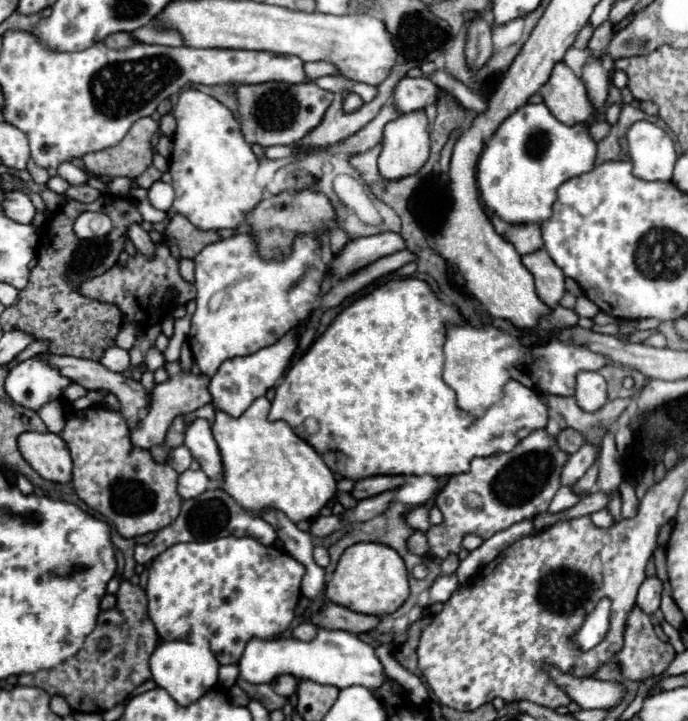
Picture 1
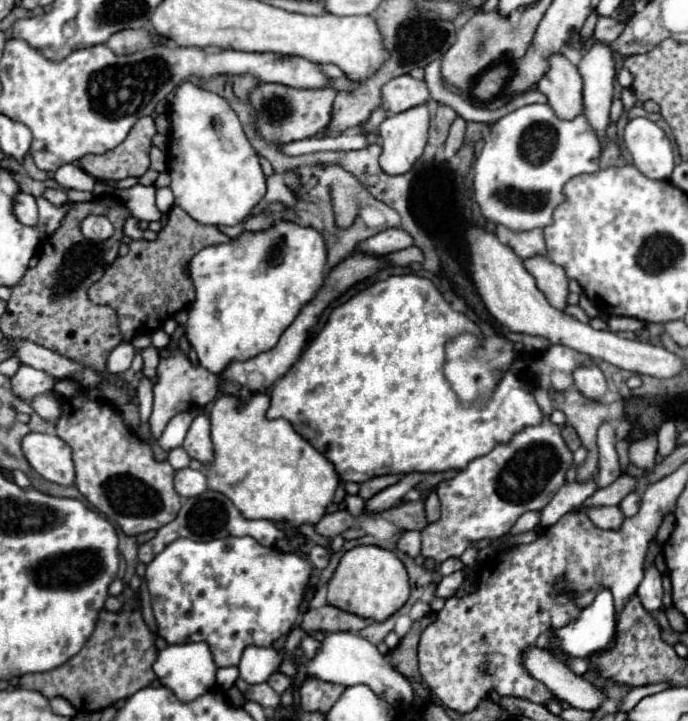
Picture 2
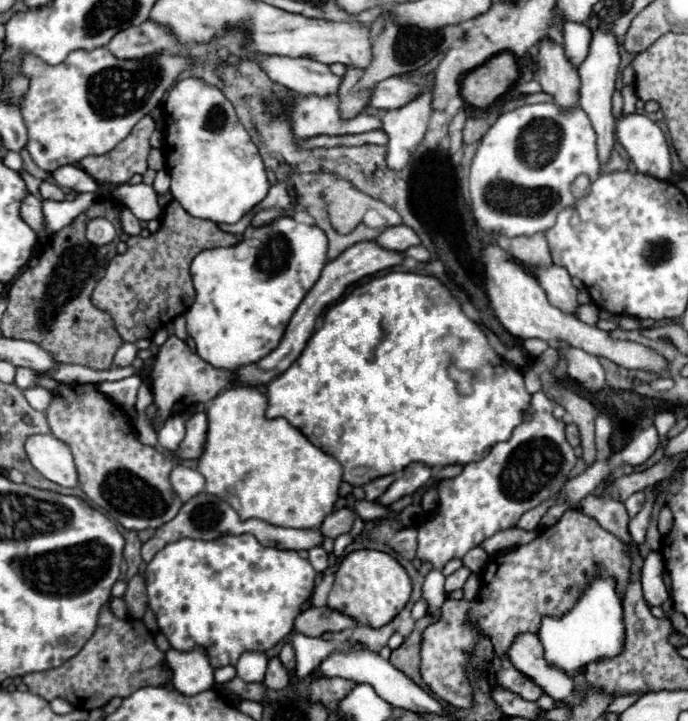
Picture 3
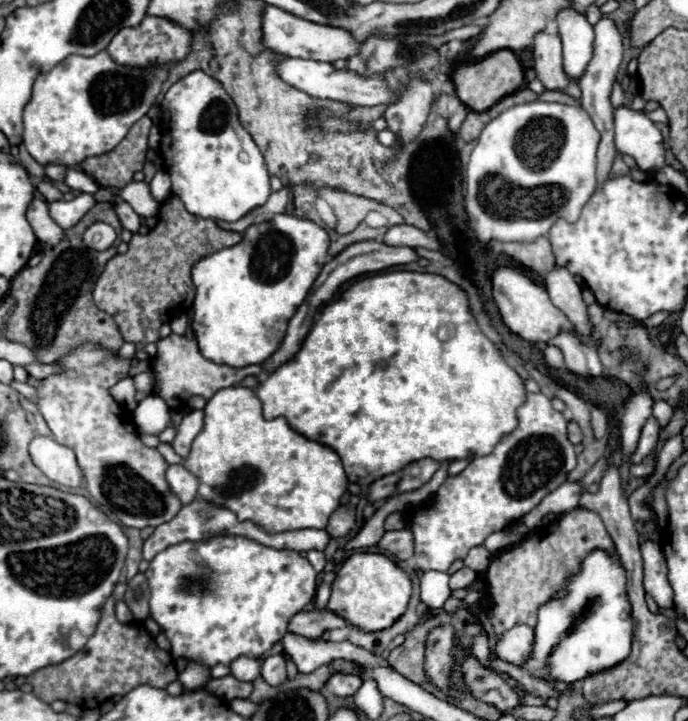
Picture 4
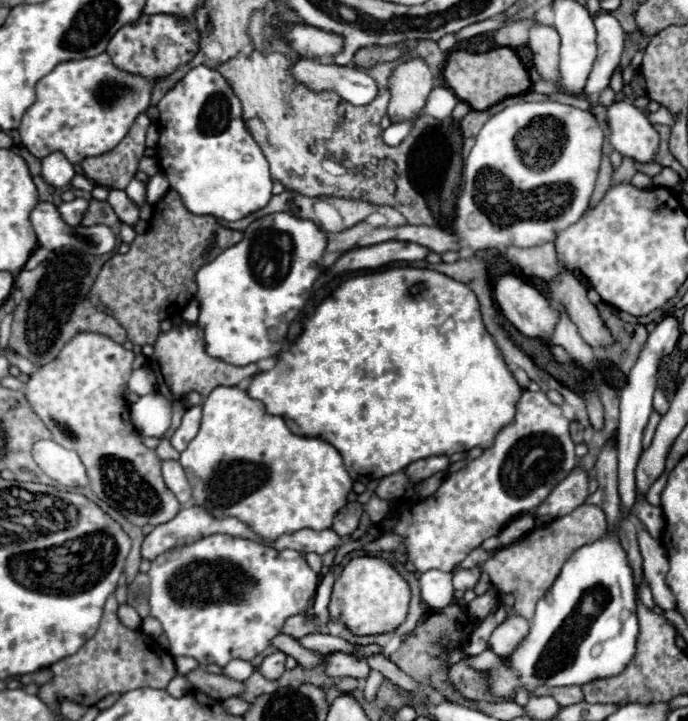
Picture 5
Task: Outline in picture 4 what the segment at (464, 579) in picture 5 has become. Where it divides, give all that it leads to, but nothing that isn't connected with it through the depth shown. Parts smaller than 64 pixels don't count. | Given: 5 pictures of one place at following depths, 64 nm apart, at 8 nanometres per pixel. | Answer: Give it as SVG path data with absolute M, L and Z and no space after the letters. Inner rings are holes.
M464 566L464 568L460 568L458 572L454 572L450 576L450 588L452 590L456 590L456 588L468 588L476 578L478 578L478 574L474 570L470 570L470 568Z

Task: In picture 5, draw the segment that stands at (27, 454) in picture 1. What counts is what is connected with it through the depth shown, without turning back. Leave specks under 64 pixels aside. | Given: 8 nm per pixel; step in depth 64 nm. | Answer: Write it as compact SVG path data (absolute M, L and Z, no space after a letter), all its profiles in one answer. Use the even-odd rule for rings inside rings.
M38 440L32 448L32 454L42 472L52 480L70 488L88 486L86 470L74 450L62 448L54 440Z

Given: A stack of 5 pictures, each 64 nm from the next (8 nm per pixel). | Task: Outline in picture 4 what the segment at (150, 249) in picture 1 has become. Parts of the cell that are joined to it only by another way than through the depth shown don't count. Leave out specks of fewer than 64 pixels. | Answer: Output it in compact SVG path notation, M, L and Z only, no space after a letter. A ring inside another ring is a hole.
M114 196L112 204L114 204L114 208L116 208L116 214L118 214L122 226L124 226L126 230L130 230L132 234L136 234L138 228L140 228L140 216L138 216L122 198L118 198L118 196Z

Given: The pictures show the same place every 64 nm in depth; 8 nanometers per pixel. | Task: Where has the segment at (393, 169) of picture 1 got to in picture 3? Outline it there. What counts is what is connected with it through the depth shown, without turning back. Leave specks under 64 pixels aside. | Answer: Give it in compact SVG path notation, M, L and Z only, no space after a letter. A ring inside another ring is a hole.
M424 92L420 100L412 100L396 112L382 114L382 130L388 134L386 166L390 170L404 170L410 162L412 152L424 140L428 130L428 120L432 114L432 94Z

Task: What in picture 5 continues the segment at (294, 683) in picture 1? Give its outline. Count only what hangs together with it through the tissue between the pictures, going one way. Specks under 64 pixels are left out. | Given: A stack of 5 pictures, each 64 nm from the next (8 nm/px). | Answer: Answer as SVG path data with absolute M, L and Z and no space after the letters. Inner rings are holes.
M274 652L274 654L264 658L264 662L258 666L258 672L266 680L278 680L284 674L284 662L286 662L286 654L284 652Z

